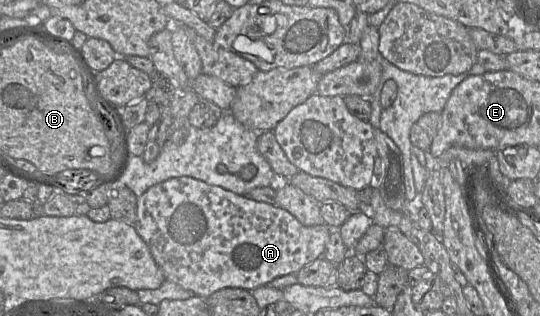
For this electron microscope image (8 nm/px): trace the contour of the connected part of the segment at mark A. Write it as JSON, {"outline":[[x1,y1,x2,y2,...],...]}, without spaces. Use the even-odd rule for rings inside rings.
{"outline":[[176,177,150,187,137,202,137,217,133,225,137,233,147,244,152,257,162,271,165,280,174,282,186,290,192,291,195,296,207,299,210,295,224,288,241,288,254,290,280,276,296,274,301,268,323,257,326,244,331,235,331,228,325,223,315,226,304,226,287,210,264,202,257,202,246,195,238,195,220,186,209,185,202,180,192,177]]}

